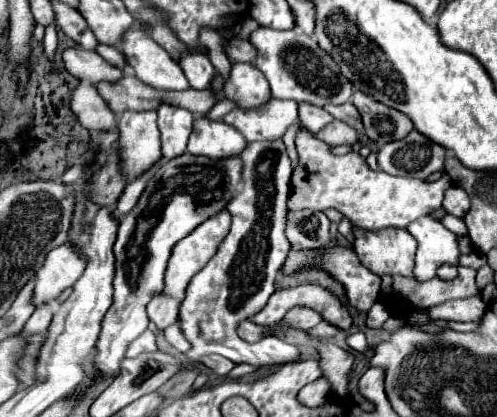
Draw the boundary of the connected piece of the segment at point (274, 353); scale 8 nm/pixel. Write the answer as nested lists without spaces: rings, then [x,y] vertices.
[[[283,140],[249,142],[241,152],[243,160],[243,188],[229,200],[227,212],[231,214],[231,230],[221,242],[217,254],[209,264],[189,282],[187,296],[179,310],[181,330],[193,348],[185,360],[197,360],[205,354],[221,354],[233,362],[249,362],[255,368],[273,368],[281,362],[301,360],[297,346],[283,340],[263,340],[257,344],[245,342],[237,334],[241,320],[257,314],[275,292],[275,278],[289,252],[285,238],[285,214],[289,180],[293,174],[291,158]]]

